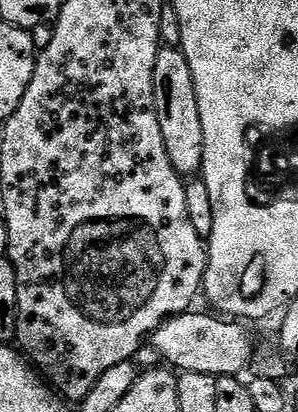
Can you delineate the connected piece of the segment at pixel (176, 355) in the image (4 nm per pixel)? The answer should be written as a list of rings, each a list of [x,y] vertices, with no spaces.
[[[195,312],[178,313],[176,317],[164,321],[150,334],[149,345],[168,361],[164,361],[168,366],[184,373],[197,371],[201,375],[218,378],[242,374],[242,369],[250,363],[251,356],[255,353],[255,345],[251,342],[250,335],[242,329],[244,326],[210,312]]]

